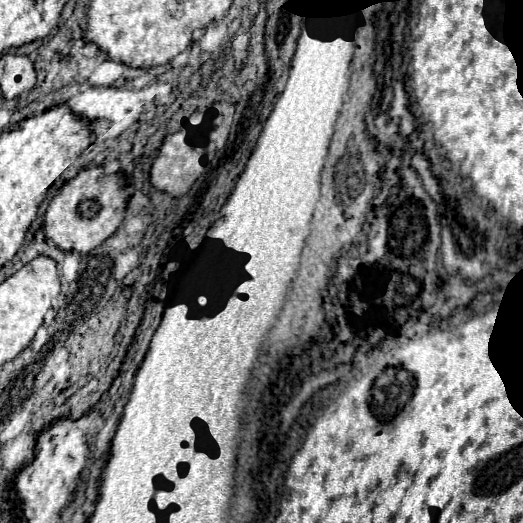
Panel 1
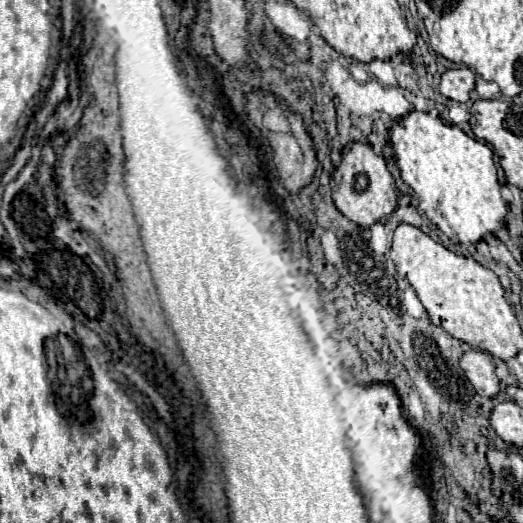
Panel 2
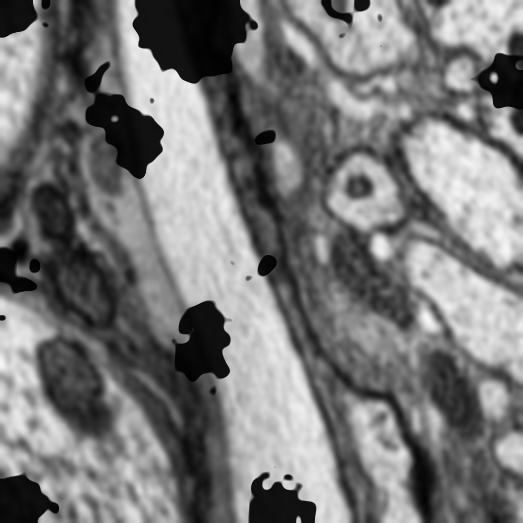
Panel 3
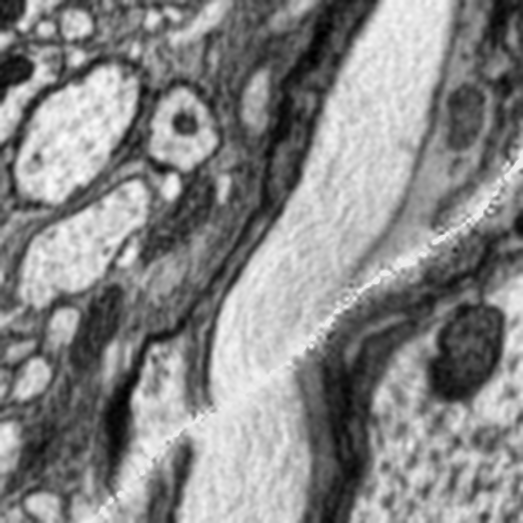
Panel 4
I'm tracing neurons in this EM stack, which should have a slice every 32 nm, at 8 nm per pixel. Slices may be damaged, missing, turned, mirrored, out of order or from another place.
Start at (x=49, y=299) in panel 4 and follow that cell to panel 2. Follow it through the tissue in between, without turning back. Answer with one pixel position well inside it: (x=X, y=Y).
(x=466, y=299)

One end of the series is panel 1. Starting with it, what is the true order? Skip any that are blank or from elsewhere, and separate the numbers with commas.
1, 2, 3, 4

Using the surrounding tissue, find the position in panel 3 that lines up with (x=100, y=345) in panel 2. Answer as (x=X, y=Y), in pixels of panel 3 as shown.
(x=105, y=348)

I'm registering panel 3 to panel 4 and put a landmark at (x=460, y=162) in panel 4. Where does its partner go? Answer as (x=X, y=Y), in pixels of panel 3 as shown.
(x=108, y=208)

